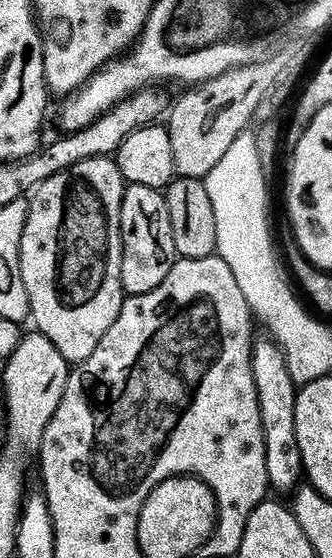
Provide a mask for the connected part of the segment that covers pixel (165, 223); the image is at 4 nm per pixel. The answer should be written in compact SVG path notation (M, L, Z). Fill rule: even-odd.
M145 184L124 185L121 196L121 284L124 295L144 294L157 288L157 284L169 276L169 268L176 257L164 191Z

